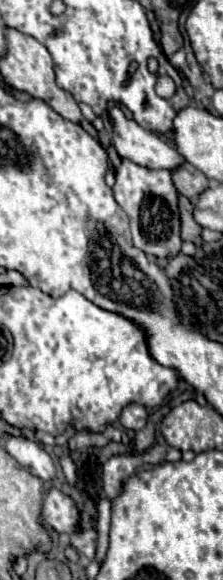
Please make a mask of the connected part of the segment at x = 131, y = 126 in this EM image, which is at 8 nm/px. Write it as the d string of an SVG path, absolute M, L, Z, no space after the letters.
M117 106L111 108L109 118L113 122L111 144L121 158L127 158L139 166L165 170L173 170L177 162L185 162L173 146L159 138L159 134L153 134L141 128L135 120L125 118L125 114Z

